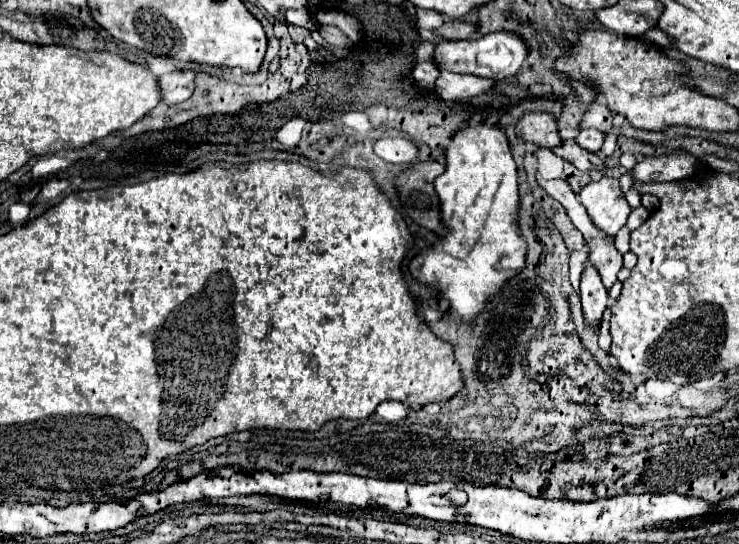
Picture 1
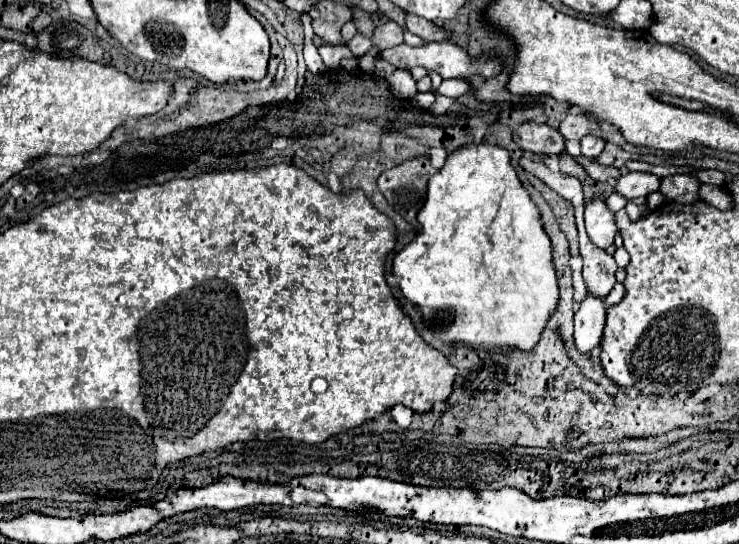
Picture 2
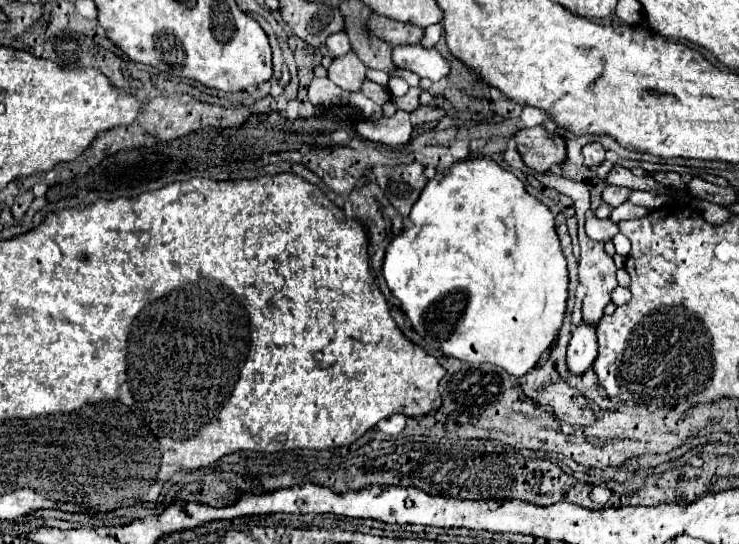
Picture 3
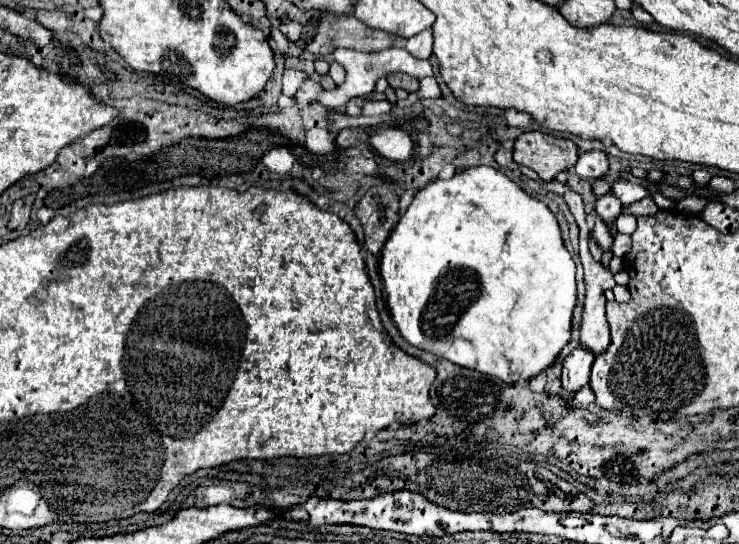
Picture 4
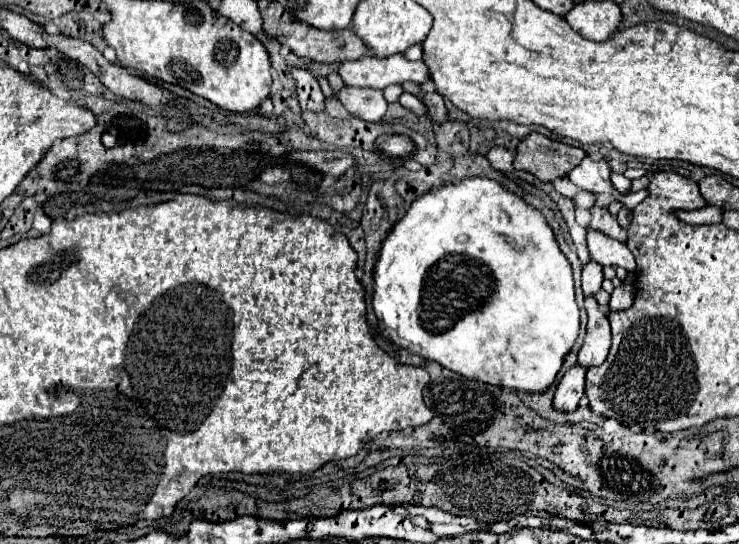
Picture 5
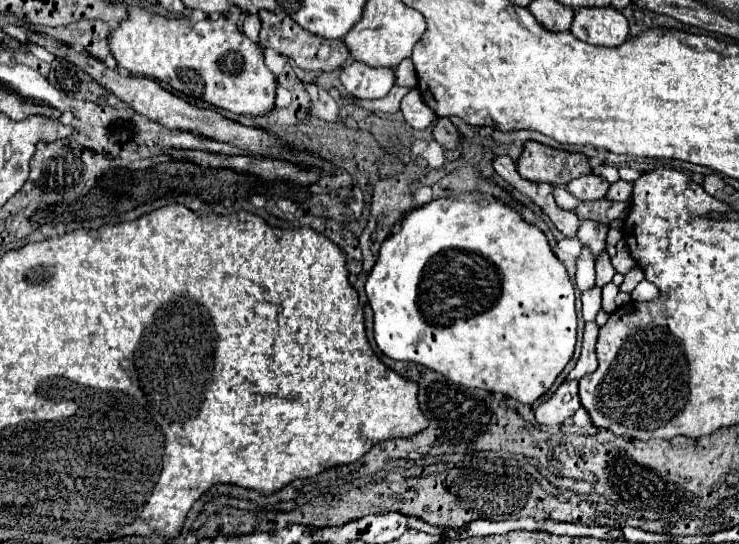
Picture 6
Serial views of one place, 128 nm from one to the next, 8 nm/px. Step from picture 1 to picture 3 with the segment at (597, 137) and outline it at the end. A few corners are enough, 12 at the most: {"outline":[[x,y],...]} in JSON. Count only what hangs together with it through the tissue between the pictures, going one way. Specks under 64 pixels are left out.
{"outline":[[598,142],[582,148],[584,164],[598,166],[604,160],[604,146]]}

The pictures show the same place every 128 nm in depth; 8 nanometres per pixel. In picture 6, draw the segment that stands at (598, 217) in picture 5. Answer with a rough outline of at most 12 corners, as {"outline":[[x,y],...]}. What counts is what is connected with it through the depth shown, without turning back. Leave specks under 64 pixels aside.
{"outline":[[582,220],[576,238],[600,254],[606,246],[608,224]]}

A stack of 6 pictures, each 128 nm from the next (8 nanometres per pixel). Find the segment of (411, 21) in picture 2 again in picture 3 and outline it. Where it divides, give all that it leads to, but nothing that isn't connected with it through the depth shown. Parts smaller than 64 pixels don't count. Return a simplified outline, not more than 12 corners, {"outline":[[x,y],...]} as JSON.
{"outline":[[370,16],[370,32],[390,46],[420,44],[424,28]]}

